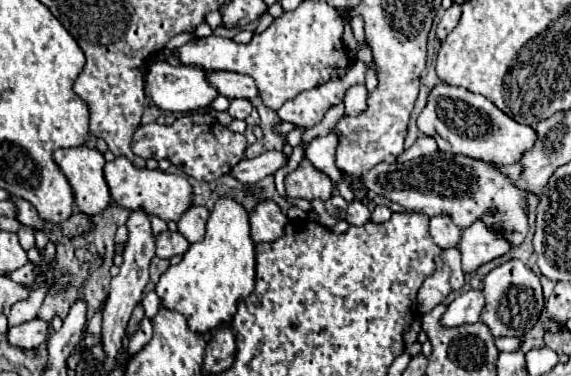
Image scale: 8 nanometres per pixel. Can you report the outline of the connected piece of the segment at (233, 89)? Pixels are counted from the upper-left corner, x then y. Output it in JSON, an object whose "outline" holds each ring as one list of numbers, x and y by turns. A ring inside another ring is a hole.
{"outline":[[212,71,208,75,208,81,228,99,248,99,248,101,252,101,254,97,258,97,256,81,250,75,230,73,230,71]]}

